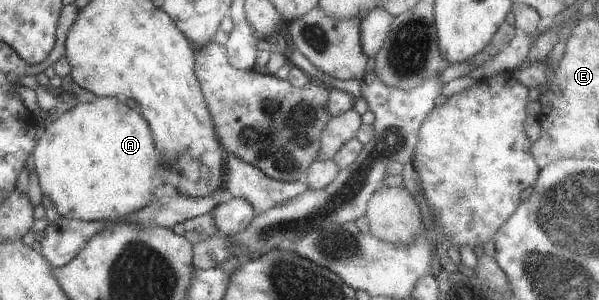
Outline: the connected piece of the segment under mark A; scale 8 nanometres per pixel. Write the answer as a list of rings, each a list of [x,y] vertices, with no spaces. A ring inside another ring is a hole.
[[[97,97],[93,102],[78,103],[73,106],[69,111],[63,112],[55,120],[52,120],[47,125],[43,133],[38,136],[35,146],[32,148],[33,164],[35,166],[34,172],[37,176],[37,182],[42,195],[47,196],[47,201],[51,201],[51,204],[55,207],[55,210],[61,217],[67,217],[70,219],[79,219],[80,221],[113,221],[119,220],[120,217],[131,214],[140,208],[143,208],[146,204],[152,201],[152,171],[154,170],[153,162],[157,160],[158,154],[154,147],[154,142],[150,133],[150,130],[145,124],[145,120],[140,114],[137,114],[137,110],[125,106],[118,98],[113,97]]]

